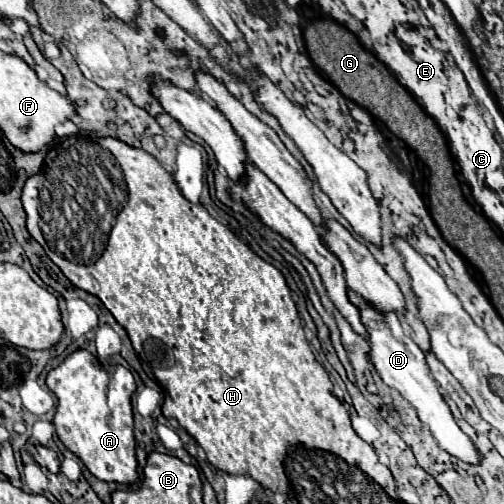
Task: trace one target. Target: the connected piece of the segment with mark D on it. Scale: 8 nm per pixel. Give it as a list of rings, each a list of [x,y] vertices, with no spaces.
[[[347,289],[347,293],[351,293],[351,301],[355,301],[355,305],[359,305],[359,315],[363,317],[363,325],[365,325],[367,335],[369,335],[367,337],[367,343],[369,343],[367,359],[375,367],[377,375],[389,387],[395,387],[417,409],[419,419],[431,429],[433,437],[439,441],[439,445],[445,451],[449,451],[451,455],[455,455],[455,457],[459,457],[467,463],[477,463],[479,455],[477,455],[473,443],[457,427],[455,419],[451,417],[451,411],[449,411],[447,403],[443,401],[443,397],[439,393],[439,387],[429,373],[429,367],[425,365],[425,357],[423,357],[421,349],[411,339],[405,337],[405,331],[403,331],[397,315],[387,313],[387,317],[379,317],[379,313],[375,313],[375,309],[371,309],[371,305],[367,305],[367,301],[363,301],[363,297],[359,297],[359,293],[355,293],[353,289]]]

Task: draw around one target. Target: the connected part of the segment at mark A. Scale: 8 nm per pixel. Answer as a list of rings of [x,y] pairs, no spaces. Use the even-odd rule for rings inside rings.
[[[79,349],[49,371],[47,387],[57,395],[53,425],[59,441],[75,453],[97,479],[127,485],[137,483],[139,469],[131,411],[131,395],[135,391],[133,373],[123,365],[103,367],[89,351]]]

